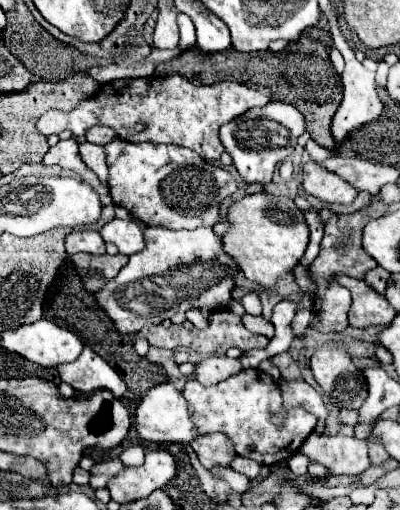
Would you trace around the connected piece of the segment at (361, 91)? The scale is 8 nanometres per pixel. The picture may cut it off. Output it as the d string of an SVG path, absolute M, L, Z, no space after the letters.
M341 30L331 32L331 34L333 34L335 48L337 48L337 50L343 54L343 58L345 58L345 72L343 72L343 100L341 100L337 112L335 112L333 120L331 120L331 134L333 134L333 140L335 140L337 144L341 144L343 138L345 138L351 130L355 130L355 128L359 128L359 126L363 126L363 124L367 124L367 122L371 122L371 120L377 120L379 114L381 114L381 110L383 110L383 104L381 104L381 100L379 100L379 96L377 96L375 74L373 74L373 72L367 72L367 70L363 68L363 64L357 62L355 52L353 52L351 46L345 42Z

